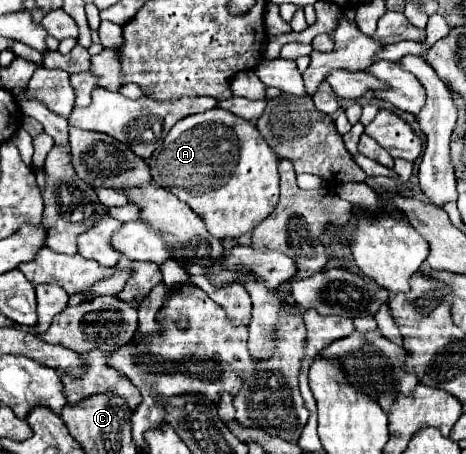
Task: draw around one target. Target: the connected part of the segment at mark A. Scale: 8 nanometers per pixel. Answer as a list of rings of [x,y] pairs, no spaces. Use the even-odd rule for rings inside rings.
[[[219,107],[177,121],[159,149],[151,155],[149,167],[153,169],[153,181],[185,201],[203,219],[207,231],[219,239],[237,239],[253,231],[255,225],[275,209],[279,199],[279,157],[271,153],[271,147],[251,121],[235,117],[231,111]]]

